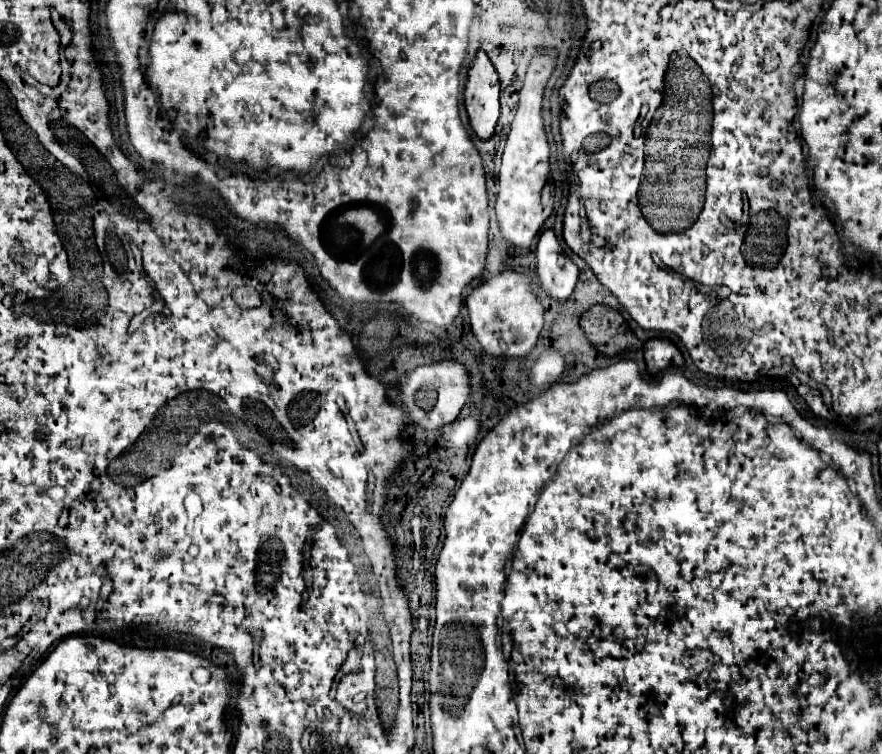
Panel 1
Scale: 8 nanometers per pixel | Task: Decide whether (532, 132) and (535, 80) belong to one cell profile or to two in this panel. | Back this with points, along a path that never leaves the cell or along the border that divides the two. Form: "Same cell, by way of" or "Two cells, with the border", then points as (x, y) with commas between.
Same cell, by way of (528, 106)

